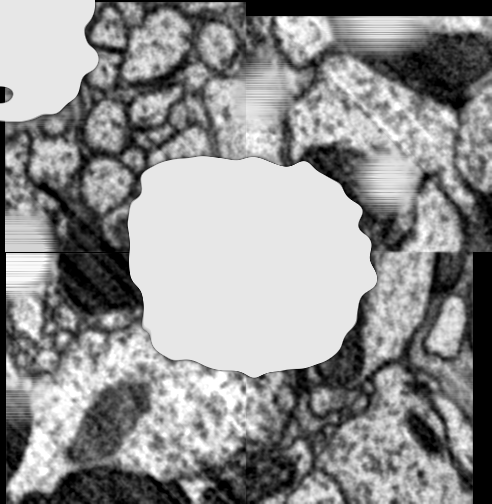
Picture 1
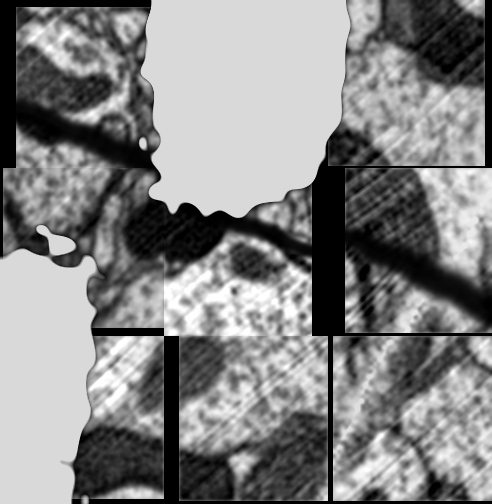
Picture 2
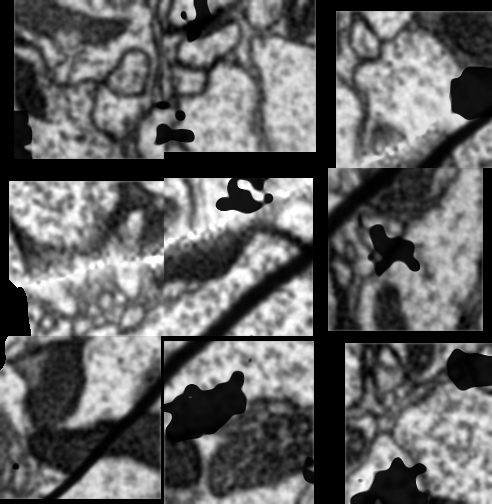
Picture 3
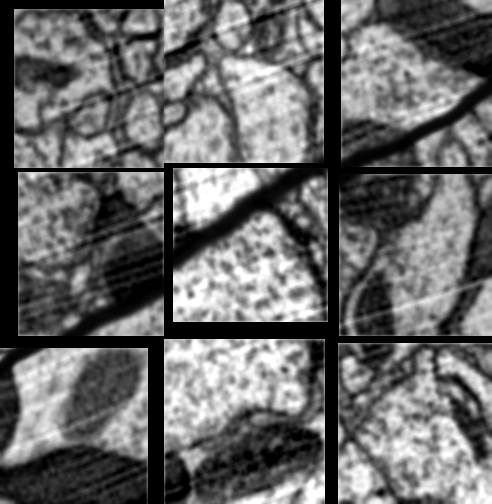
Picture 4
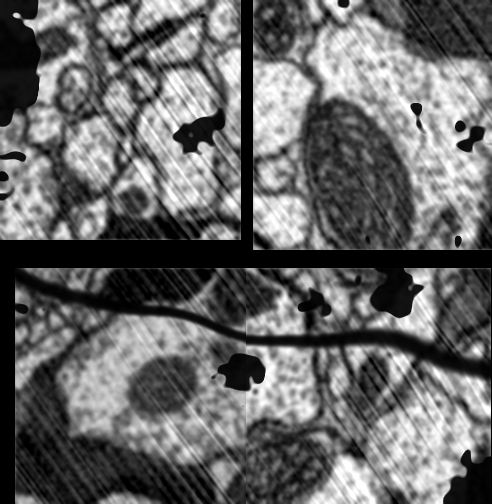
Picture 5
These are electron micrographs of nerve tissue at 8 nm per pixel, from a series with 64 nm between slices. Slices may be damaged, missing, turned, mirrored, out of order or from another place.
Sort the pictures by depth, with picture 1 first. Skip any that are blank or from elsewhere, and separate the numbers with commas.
1, 4, 3, 2, 5

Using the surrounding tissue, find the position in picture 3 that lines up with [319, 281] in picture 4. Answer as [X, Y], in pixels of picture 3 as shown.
[339, 285]

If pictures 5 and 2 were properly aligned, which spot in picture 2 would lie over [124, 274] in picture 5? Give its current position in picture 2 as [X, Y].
[156, 212]

